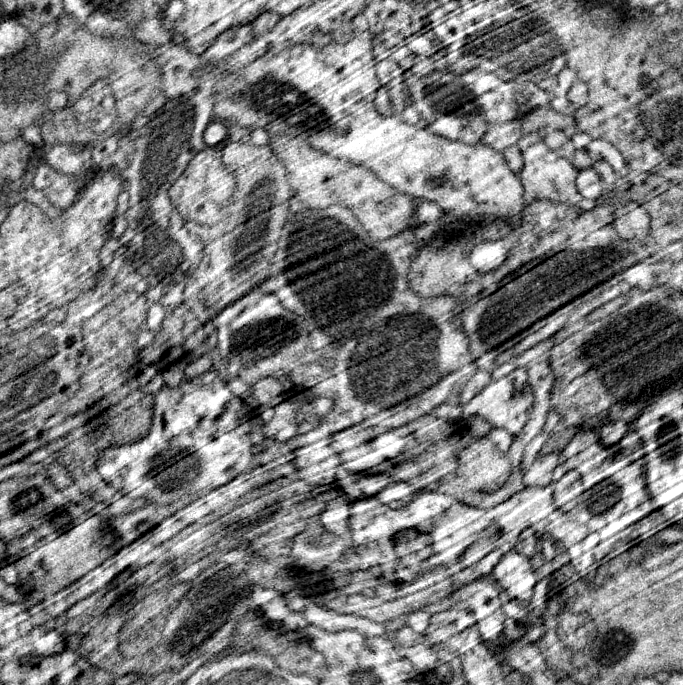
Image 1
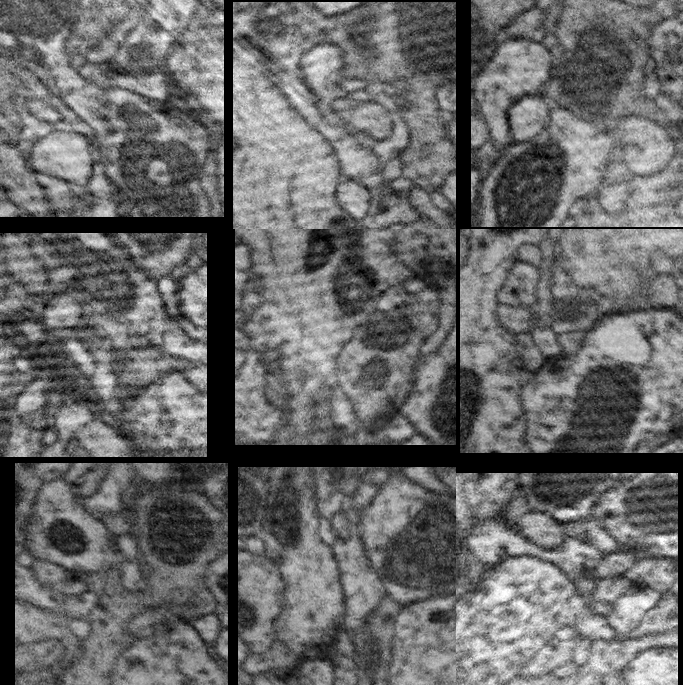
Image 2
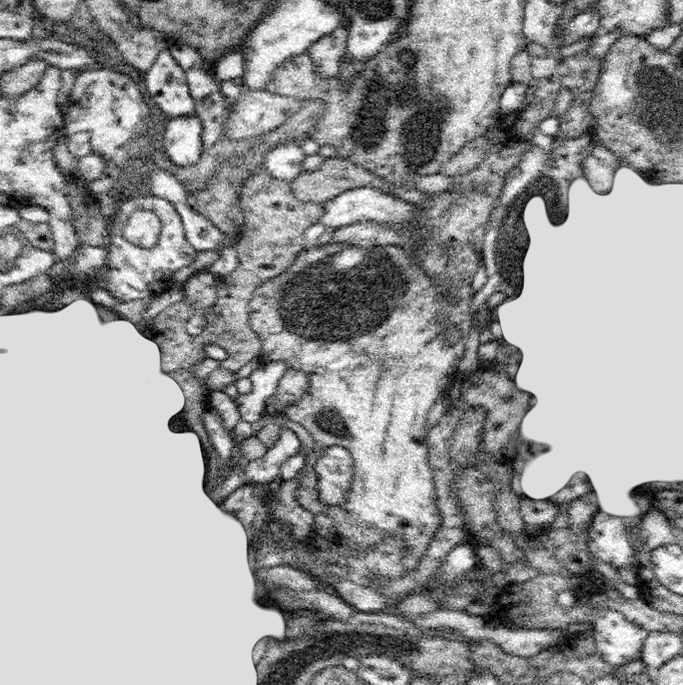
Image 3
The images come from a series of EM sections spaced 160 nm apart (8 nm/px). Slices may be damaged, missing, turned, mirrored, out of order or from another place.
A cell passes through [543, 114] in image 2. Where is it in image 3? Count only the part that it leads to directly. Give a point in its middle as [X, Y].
[181, 140]

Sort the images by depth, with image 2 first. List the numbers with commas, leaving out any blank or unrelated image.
2, 3, 1

